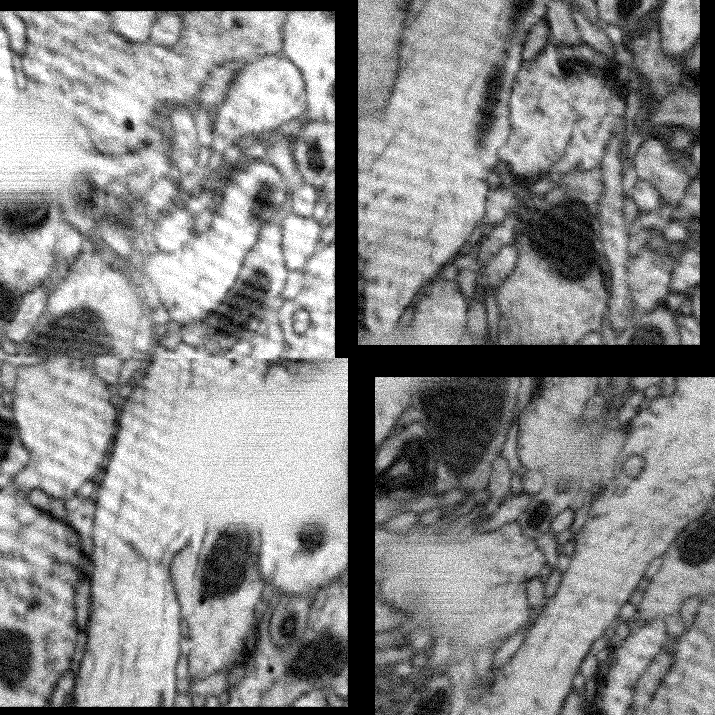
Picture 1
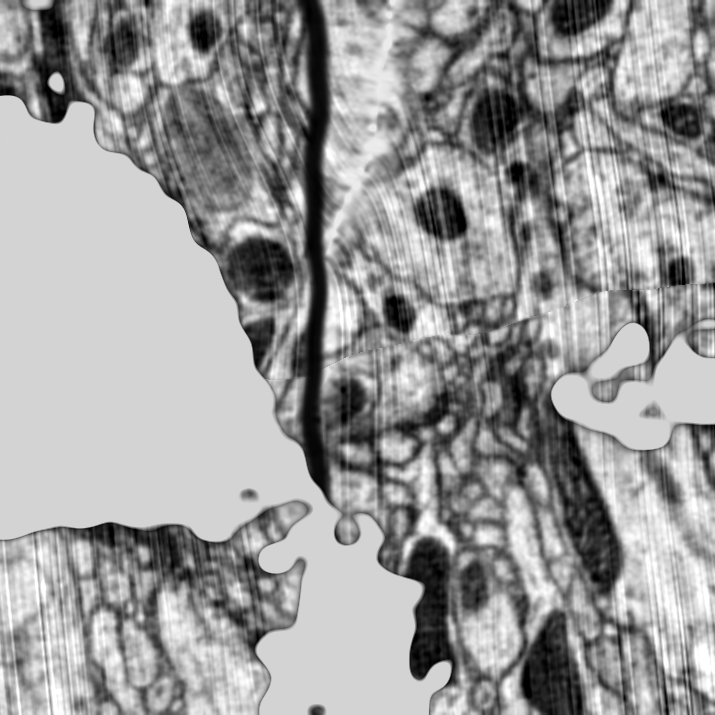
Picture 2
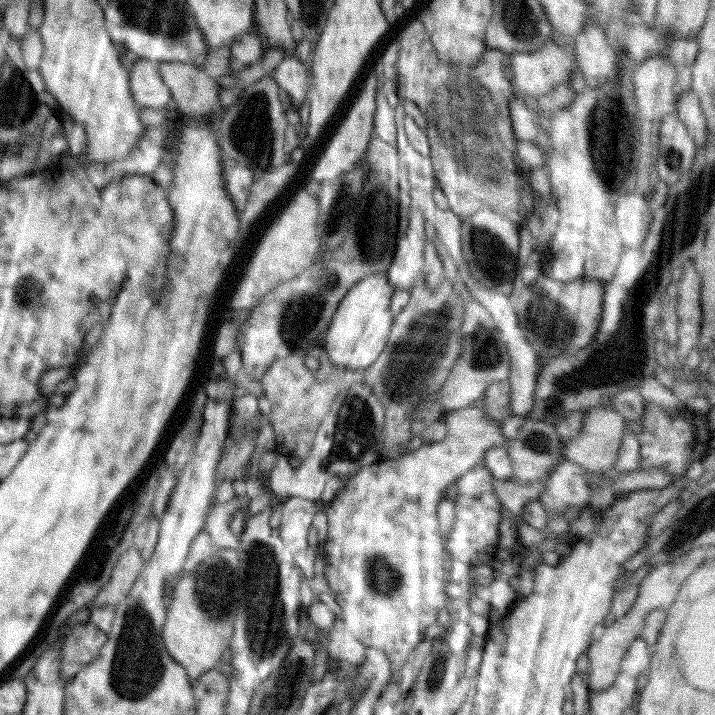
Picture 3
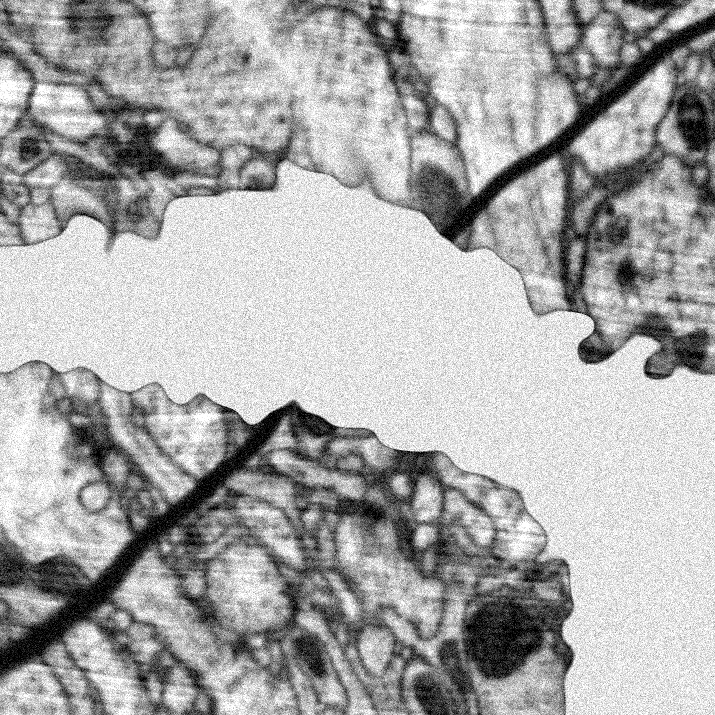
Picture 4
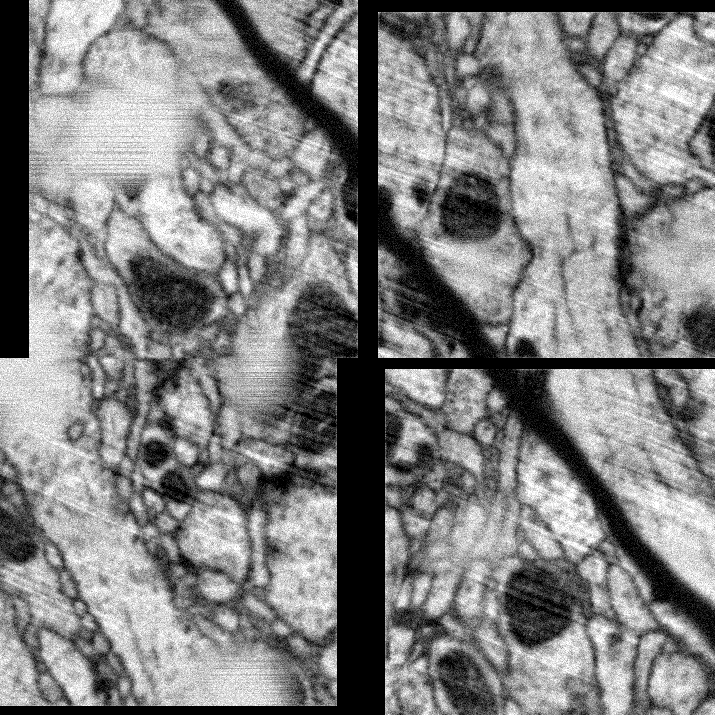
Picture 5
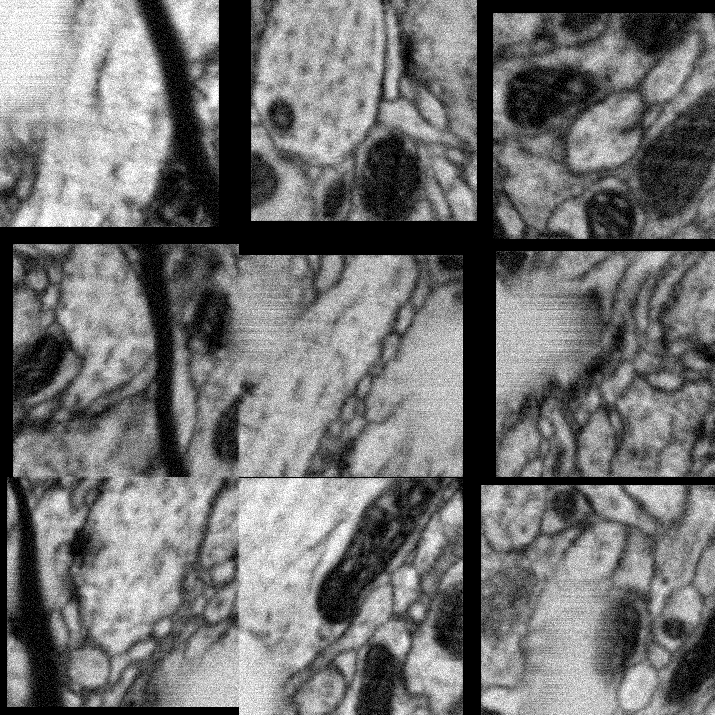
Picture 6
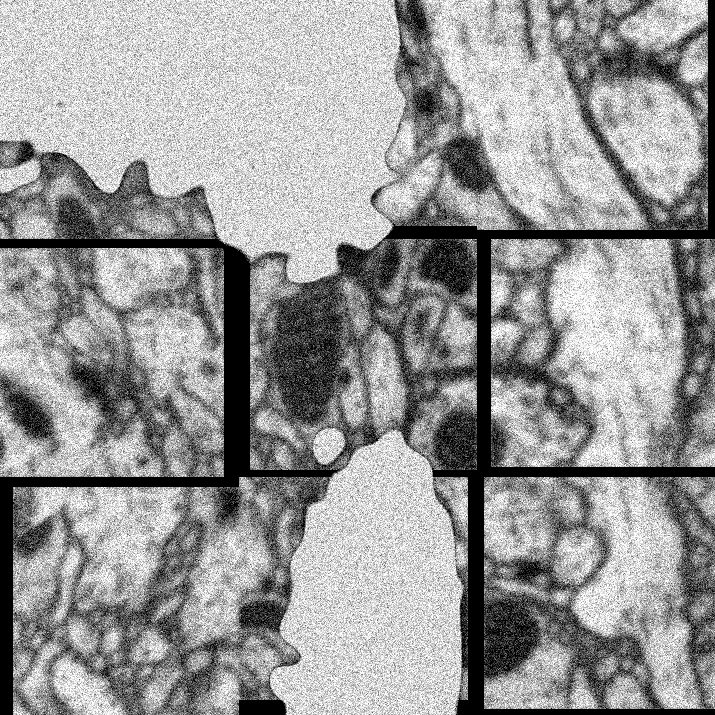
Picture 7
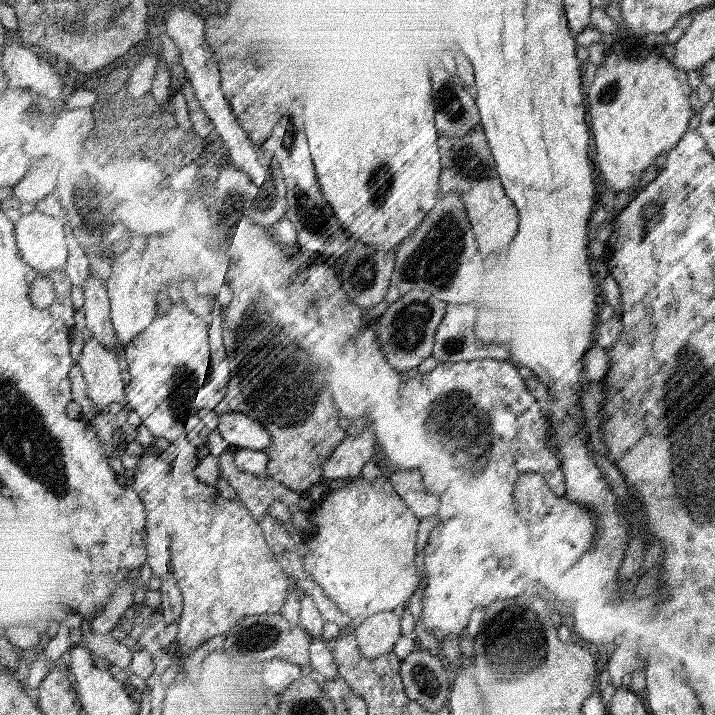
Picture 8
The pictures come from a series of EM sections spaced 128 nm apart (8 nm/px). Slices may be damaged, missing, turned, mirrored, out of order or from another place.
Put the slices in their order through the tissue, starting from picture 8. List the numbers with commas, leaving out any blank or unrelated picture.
8, 7, 4, 1, 5, 6, 3, 2

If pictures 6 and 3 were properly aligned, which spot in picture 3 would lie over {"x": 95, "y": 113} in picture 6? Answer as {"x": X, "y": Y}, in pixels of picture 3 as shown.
{"x": 130, "y": 370}

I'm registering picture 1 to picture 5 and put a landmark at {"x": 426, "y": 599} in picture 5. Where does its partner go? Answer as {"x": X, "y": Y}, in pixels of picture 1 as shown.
{"x": 683, "y": 271}

